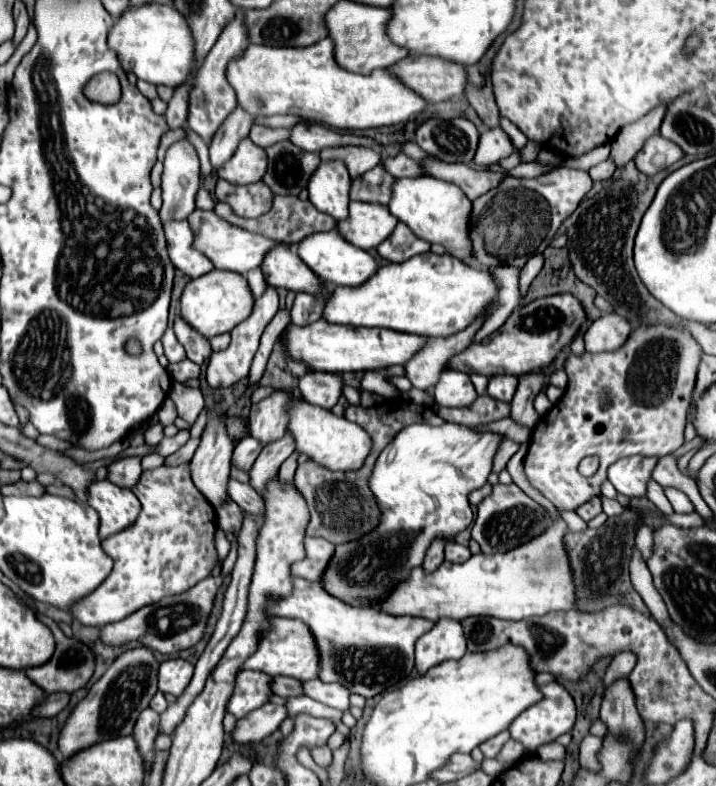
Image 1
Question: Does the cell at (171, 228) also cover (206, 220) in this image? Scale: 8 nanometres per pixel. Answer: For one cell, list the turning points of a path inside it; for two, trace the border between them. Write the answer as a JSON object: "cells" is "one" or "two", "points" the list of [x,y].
{"cells":"two","points":[[186,220],[189,222],[191,231],[194,232],[192,246],[196,250],[203,252],[214,268]]}

